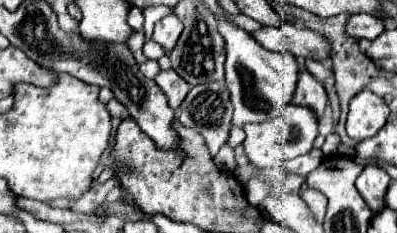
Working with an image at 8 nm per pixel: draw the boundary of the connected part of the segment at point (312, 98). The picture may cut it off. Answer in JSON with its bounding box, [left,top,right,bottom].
[294,65,326,117]

